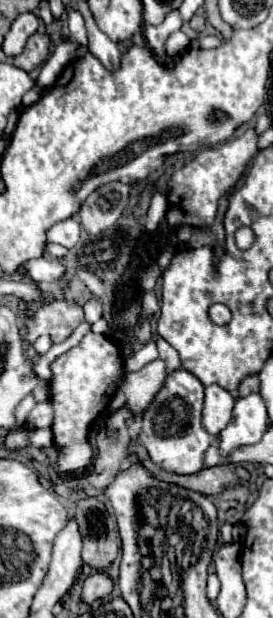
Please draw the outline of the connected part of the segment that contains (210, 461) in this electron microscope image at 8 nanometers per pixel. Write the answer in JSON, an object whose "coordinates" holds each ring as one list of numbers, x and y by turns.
{"coordinates":[[210,446,210,448,206,450,206,456,204,456,204,468,212,468,212,466,218,466,218,464,222,464,222,462,224,462,224,458,218,454,216,446]]}

